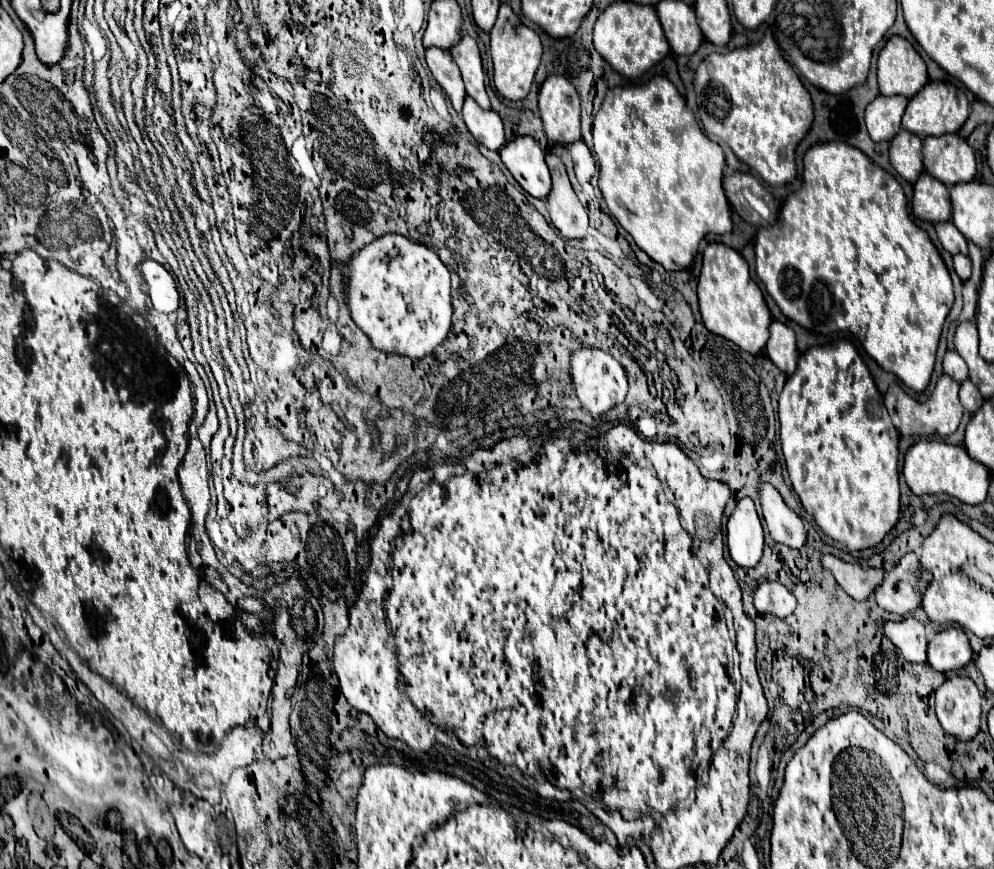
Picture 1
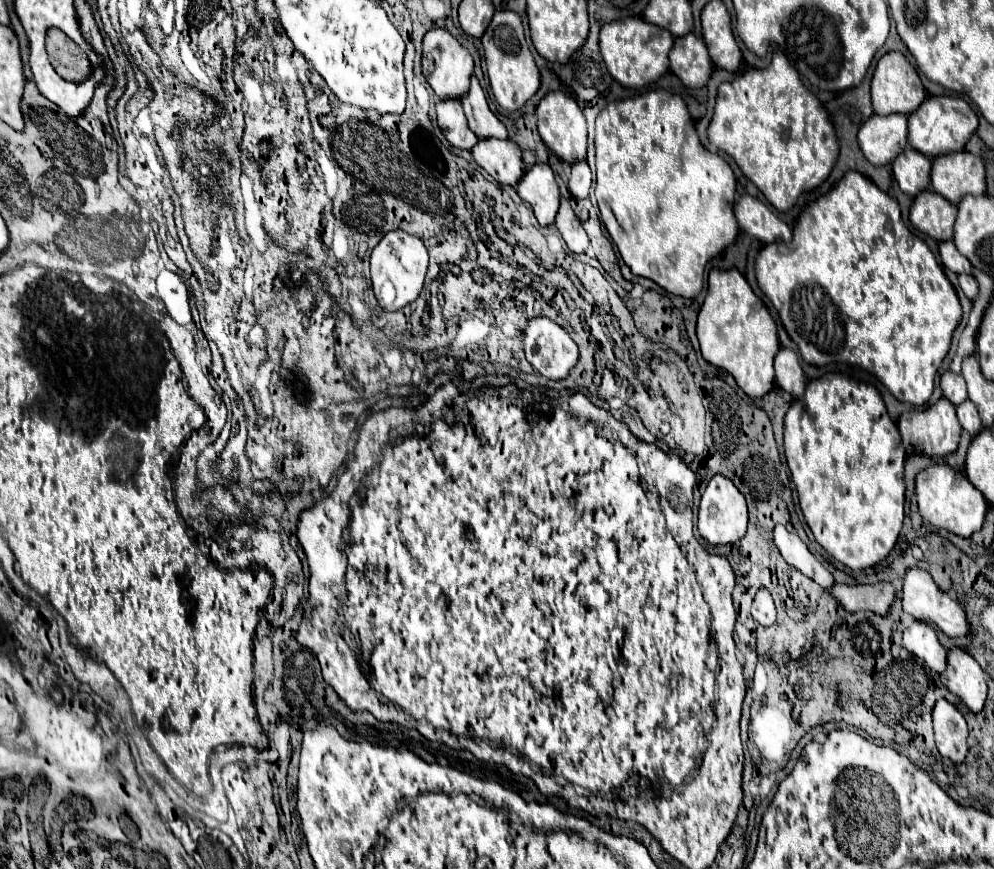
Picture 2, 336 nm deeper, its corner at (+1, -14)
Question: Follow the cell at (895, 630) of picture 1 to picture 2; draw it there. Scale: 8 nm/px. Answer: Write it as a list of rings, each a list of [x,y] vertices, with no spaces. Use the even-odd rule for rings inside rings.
[[[913,621],[903,633],[903,647],[915,657],[925,661],[935,673],[943,673],[947,667],[947,651],[941,645],[935,629],[929,623]]]

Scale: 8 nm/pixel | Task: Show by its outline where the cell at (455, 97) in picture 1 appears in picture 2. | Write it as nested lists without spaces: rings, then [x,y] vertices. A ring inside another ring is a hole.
[[[439,101],[437,103],[437,123],[445,135],[445,139],[459,149],[471,151],[477,143],[477,135],[467,125],[461,101]]]

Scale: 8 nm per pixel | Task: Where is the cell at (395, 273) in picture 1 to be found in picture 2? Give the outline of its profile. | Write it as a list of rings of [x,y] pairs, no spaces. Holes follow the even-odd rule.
[[[403,229],[389,231],[371,253],[371,279],[373,291],[379,305],[387,311],[397,311],[411,301],[415,301],[423,289],[423,281],[427,275],[429,255],[423,241]]]

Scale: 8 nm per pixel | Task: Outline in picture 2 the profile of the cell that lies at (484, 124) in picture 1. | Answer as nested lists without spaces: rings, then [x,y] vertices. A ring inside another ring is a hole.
[[[481,139],[471,153],[475,161],[501,185],[517,185],[527,169],[521,149],[509,139]]]

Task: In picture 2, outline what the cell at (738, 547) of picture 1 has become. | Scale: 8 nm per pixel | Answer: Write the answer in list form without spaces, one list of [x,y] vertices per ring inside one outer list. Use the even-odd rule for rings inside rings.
[[[713,475],[701,493],[701,503],[697,511],[697,529],[703,539],[713,545],[731,545],[745,535],[747,529],[747,503],[741,491],[725,475]]]

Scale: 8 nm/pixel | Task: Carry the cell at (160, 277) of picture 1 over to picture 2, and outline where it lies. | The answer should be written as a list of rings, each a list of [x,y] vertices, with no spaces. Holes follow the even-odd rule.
[[[163,271],[157,277],[157,289],[165,303],[165,309],[171,319],[175,319],[181,325],[191,323],[191,311],[189,311],[189,291],[183,283],[183,279],[177,273]]]

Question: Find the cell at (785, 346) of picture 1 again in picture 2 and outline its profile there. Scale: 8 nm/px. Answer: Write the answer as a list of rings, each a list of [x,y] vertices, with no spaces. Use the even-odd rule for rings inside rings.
[[[781,347],[775,355],[775,381],[781,389],[791,393],[795,399],[801,399],[807,377],[799,365],[799,355],[793,349]]]

